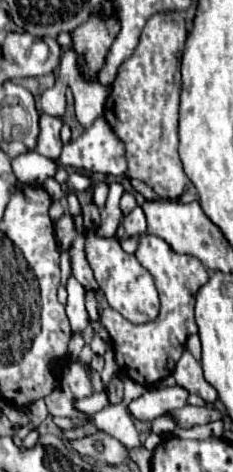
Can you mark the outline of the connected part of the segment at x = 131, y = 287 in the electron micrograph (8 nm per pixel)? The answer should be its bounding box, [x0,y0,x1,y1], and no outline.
[85,229,161,325]

